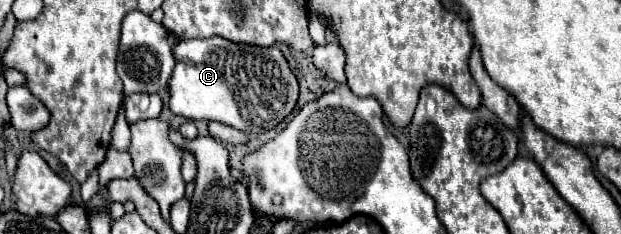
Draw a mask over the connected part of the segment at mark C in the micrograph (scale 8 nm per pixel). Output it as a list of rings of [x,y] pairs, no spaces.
[[[220,36],[210,38],[192,38],[182,40],[172,48],[176,58],[176,66],[170,78],[170,110],[172,114],[184,116],[186,120],[214,120],[228,124],[244,134],[262,134],[274,126],[278,126],[296,106],[298,100],[298,82],[292,70],[286,64],[282,52],[272,48],[260,48],[250,44],[236,44]]]

